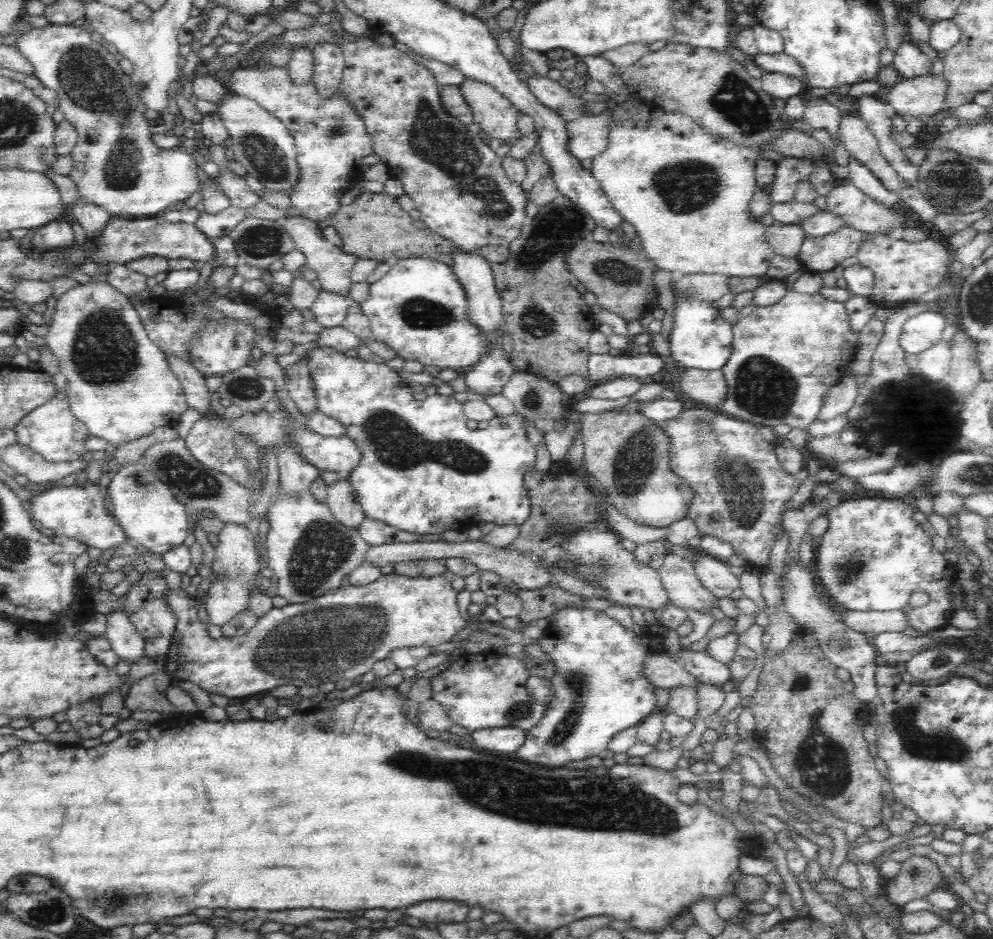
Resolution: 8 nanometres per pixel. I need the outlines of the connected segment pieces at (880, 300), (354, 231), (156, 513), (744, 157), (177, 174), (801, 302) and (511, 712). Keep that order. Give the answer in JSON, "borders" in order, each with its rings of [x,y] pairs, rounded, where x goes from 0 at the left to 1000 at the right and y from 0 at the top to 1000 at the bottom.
{"borders":[[[[888,248],[875,249],[862,273],[863,281],[876,284],[880,291],[880,307],[875,314],[876,321],[882,328],[900,323],[900,328],[908,328],[922,318],[925,318],[937,308],[946,305],[957,289],[959,271],[952,258],[931,256],[914,259],[906,252],[898,253]]],[[[367,203],[353,217],[343,218],[331,234],[334,243],[344,255],[343,267],[361,276],[381,278],[409,276],[414,274],[433,275],[447,281],[455,281],[457,261],[436,247],[425,233],[417,234],[407,225],[399,211],[391,206]]],[[[142,491],[121,497],[110,514],[108,526],[112,532],[113,550],[138,583],[143,581],[163,592],[185,577],[189,569],[187,548],[190,542]]],[[[671,120],[664,127],[657,125],[655,129],[638,129],[634,127],[618,129],[618,127],[614,126],[613,136],[615,141],[612,159],[605,166],[596,170],[596,181],[594,183],[603,195],[605,202],[608,203],[608,208],[616,216],[618,223],[622,225],[622,228],[624,228],[627,234],[634,236],[638,241],[642,253],[648,260],[650,271],[664,288],[674,288],[680,293],[711,291],[729,292],[729,294],[739,296],[755,296],[755,294],[767,296],[773,290],[775,279],[780,272],[771,257],[770,241],[753,225],[757,208],[763,201],[761,195],[761,173],[765,166],[768,166],[767,164],[762,160],[752,158],[729,147],[719,146],[717,143],[709,140],[701,130],[697,130],[697,127],[683,120]]],[[[78,24],[32,29],[17,40],[15,50],[33,70],[33,79],[40,87],[56,97],[58,116],[64,120],[65,129],[77,136],[80,147],[70,164],[75,179],[69,190],[91,217],[105,222],[114,232],[143,233],[167,226],[200,202],[199,178],[194,166],[181,158],[166,161],[155,153],[152,129],[145,124],[148,113],[141,110],[139,99],[133,95],[131,80],[125,79],[121,72],[119,58],[95,38],[88,28]]],[[[794,310],[781,324],[777,326],[761,327],[753,337],[745,339],[741,345],[737,346],[737,375],[731,390],[727,392],[727,398],[732,408],[732,422],[727,430],[727,437],[735,444],[745,446],[746,448],[756,449],[762,454],[773,454],[776,457],[783,452],[794,452],[797,456],[812,457],[816,452],[823,447],[823,441],[826,439],[829,426],[834,415],[842,410],[844,404],[854,395],[855,389],[864,368],[865,354],[856,348],[856,338],[852,331],[852,325],[847,322],[835,319],[825,311],[812,313]]],[[[495,692],[484,696],[469,695],[433,722],[434,743],[449,755],[455,770],[473,780],[495,775],[522,775],[532,780],[548,765],[550,752],[550,748],[531,740],[529,726],[532,721],[524,701],[506,699]]]]}

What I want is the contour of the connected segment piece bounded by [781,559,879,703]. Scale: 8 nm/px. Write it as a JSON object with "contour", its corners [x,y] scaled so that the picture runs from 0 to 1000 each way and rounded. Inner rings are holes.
{"contour":[[[806,595],[804,600],[791,608],[787,625],[790,638],[789,649],[797,655],[797,658],[806,670],[816,669],[819,672],[832,701],[843,711],[856,717],[856,724],[860,726],[859,740],[866,748],[879,748],[884,742],[881,718],[885,714],[885,709],[882,706],[882,701],[884,701],[885,696],[879,686],[874,684],[871,675],[857,671],[852,665],[844,660],[843,656],[834,646],[830,646],[830,642],[826,639],[826,633],[824,632],[824,623],[819,619],[819,613],[810,607]]]}

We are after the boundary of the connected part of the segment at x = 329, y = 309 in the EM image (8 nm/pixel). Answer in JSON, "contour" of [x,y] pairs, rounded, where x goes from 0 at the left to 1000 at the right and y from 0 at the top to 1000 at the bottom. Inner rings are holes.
{"contour":[[[322,309],[316,326],[313,328],[316,341],[326,349],[341,348],[348,339],[351,325],[343,313]]]}

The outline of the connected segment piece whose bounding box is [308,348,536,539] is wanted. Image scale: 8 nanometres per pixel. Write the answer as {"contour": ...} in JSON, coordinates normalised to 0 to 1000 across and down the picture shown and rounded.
{"contour":[[[319,371],[310,377],[310,393],[312,393],[312,401],[314,401],[317,412],[320,437],[346,452],[348,463],[359,472],[361,479],[363,479],[363,494],[350,505],[350,510],[356,519],[356,527],[359,527],[368,550],[389,557],[391,560],[396,560],[405,567],[429,570],[433,574],[436,574],[438,569],[445,569],[448,564],[467,565],[478,559],[483,560],[485,556],[496,556],[504,560],[524,560],[534,550],[534,529],[530,518],[528,518],[528,507],[532,502],[538,499],[540,476],[532,470],[530,452],[533,447],[526,440],[518,440],[512,443],[498,442],[497,445],[492,447],[489,456],[473,458],[469,455],[470,446],[466,440],[466,424],[440,419],[430,422],[427,426],[419,426],[415,423],[414,413],[404,408],[401,394],[394,393],[387,386],[366,384],[362,380],[348,380],[346,376],[338,375],[332,371]]]}

